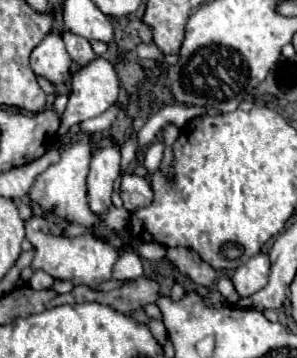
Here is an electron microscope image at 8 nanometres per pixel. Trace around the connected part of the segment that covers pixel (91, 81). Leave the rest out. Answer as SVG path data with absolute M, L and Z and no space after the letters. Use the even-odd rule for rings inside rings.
M96 56L90 64L82 66L78 72L74 72L72 80L70 80L70 86L72 86L72 90L70 90L70 96L68 96L66 110L62 114L62 124L60 124L58 134L66 134L66 130L72 124L78 124L78 122L84 122L88 118L100 116L104 110L108 110L110 104L114 104L118 100L118 92L120 92L120 82L118 82L116 70L102 56Z

